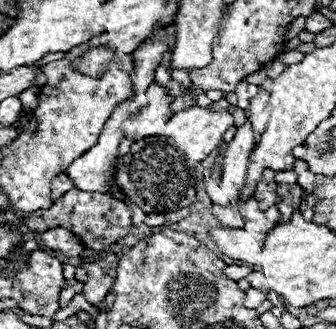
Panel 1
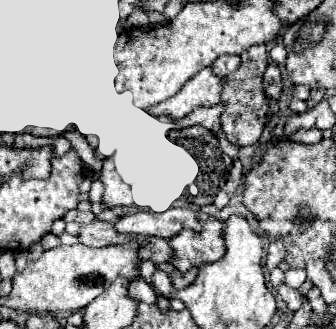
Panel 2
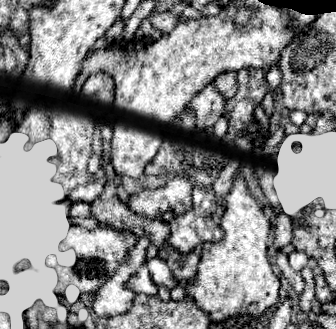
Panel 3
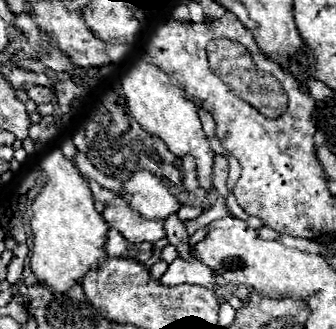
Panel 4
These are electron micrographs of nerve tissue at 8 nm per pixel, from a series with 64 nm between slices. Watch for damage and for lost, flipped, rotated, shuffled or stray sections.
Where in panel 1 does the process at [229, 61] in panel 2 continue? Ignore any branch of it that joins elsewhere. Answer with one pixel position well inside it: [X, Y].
[61, 186]

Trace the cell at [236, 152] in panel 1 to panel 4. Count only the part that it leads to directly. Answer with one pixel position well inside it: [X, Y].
[146, 192]

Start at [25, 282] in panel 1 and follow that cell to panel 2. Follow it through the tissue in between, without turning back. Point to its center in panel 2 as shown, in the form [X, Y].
[317, 56]

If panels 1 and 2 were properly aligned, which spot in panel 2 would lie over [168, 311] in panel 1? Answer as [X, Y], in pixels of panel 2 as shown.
[323, 198]

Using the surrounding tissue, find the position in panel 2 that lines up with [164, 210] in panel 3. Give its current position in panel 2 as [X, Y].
[161, 228]

